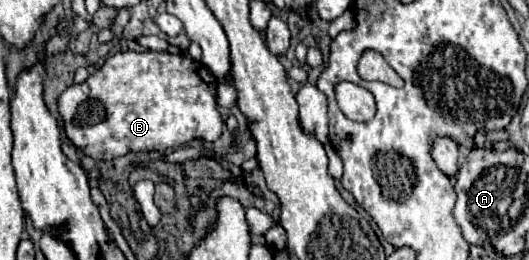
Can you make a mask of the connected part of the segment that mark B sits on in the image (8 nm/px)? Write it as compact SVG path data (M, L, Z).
M118 52L92 74L84 84L66 88L58 98L58 112L64 122L68 140L92 160L112 160L128 152L154 152L178 148L194 138L214 142L222 134L222 118L216 106L216 78L192 58L168 52Z

